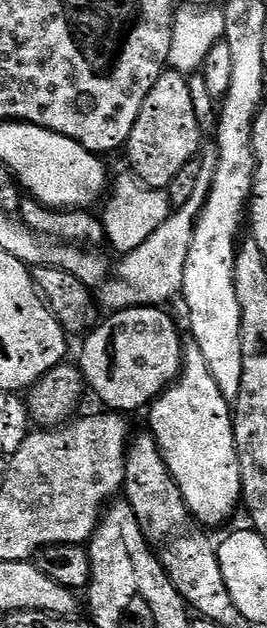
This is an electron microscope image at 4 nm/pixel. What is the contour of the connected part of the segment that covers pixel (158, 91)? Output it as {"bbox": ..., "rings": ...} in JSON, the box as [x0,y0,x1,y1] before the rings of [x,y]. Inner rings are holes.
{"bbox":[127,68,203,190],"rings":[[[167,68],[159,80],[155,80],[151,92],[147,92],[147,100],[143,100],[143,108],[139,108],[139,120],[135,120],[135,128],[131,128],[127,143],[128,169],[143,184],[165,190],[171,180],[175,180],[175,175],[202,153],[201,138],[203,132],[195,117],[188,77],[178,70]]]}

